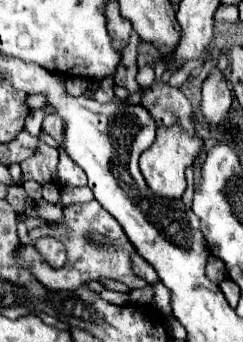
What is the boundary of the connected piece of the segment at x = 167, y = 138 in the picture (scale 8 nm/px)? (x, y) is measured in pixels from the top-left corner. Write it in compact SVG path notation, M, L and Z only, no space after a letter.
M168 128L168 132L156 132L154 144L148 150L144 150L140 156L140 170L148 188L156 196L180 198L186 190L184 170L186 166L192 164L192 160L196 158L196 152L202 152L202 148L204 148L204 142L200 138L192 140L192 136L184 136L184 132L176 132L176 128Z

